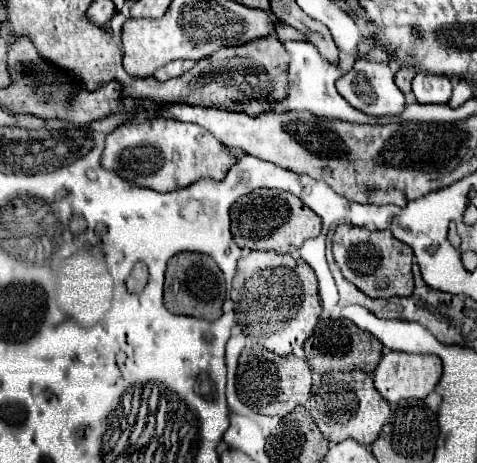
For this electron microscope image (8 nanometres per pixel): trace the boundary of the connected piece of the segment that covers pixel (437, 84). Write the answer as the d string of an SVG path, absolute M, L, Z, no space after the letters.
M418 72L412 80L412 90L420 104L446 104L452 94L452 84L446 76Z

